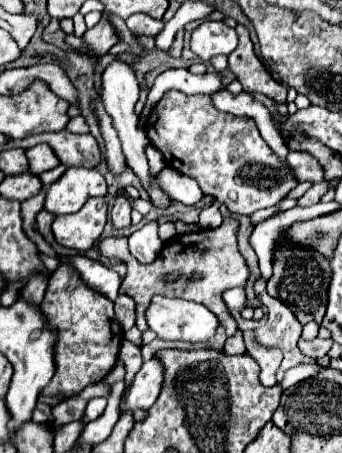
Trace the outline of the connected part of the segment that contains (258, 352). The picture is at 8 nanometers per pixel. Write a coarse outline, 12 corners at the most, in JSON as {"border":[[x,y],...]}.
{"border":[[244,332],[247,354],[261,366],[261,384],[275,386],[281,350],[265,348]]}

